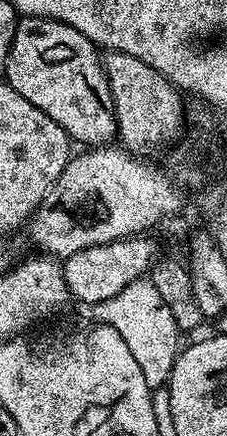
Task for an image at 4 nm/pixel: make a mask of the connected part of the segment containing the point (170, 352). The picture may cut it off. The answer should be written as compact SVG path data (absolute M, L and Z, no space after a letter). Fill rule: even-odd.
M149 279L128 283L120 295L112 295L112 299L104 299L104 303L93 306L92 313L101 324L116 327L120 339L128 343L128 351L132 351L136 363L140 363L140 371L144 371L150 390L163 388L169 382L174 360L179 355L176 337L180 331L176 319L172 319L172 311L168 311L164 299L160 299L160 291L156 291Z

